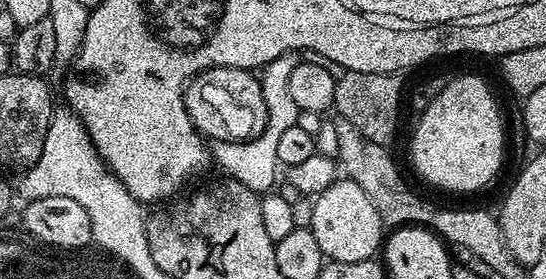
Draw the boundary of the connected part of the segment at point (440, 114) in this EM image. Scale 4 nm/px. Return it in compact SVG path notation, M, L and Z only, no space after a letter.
M478 76L450 78L444 90L417 117L410 156L430 184L450 192L474 192L502 168L506 128L494 92Z

